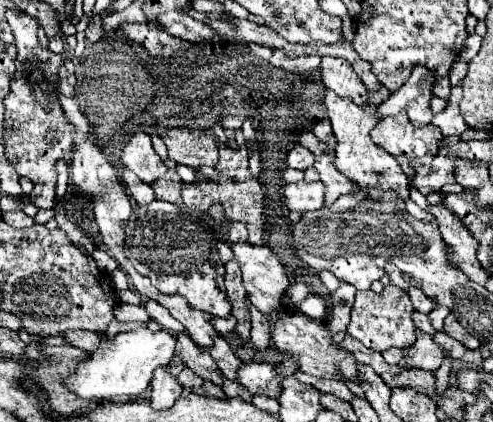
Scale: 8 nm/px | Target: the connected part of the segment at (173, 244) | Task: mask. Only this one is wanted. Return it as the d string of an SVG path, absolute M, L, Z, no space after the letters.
M153 200L149 206L135 208L125 224L125 252L135 270L149 276L159 292L181 294L193 308L227 318L231 304L225 292L225 266L219 258L211 224L213 220L207 214Z

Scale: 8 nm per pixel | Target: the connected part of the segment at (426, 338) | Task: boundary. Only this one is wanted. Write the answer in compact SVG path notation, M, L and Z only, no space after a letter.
M417 330L415 344L403 348L403 362L409 366L425 368L425 370L437 370L443 360L443 350L437 346L429 334Z

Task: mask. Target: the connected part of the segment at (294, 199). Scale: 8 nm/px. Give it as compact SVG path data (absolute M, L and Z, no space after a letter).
M293 182L283 188L285 204L289 210L299 210L299 212L309 212L309 210L319 210L323 206L323 196L325 196L325 184L323 182Z

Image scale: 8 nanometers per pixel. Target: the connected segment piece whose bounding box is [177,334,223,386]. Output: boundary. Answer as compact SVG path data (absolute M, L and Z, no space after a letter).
M187 334L177 336L177 354L181 354L187 368L197 372L201 378L211 380L217 386L223 386L223 372L217 368L209 350L197 348Z

